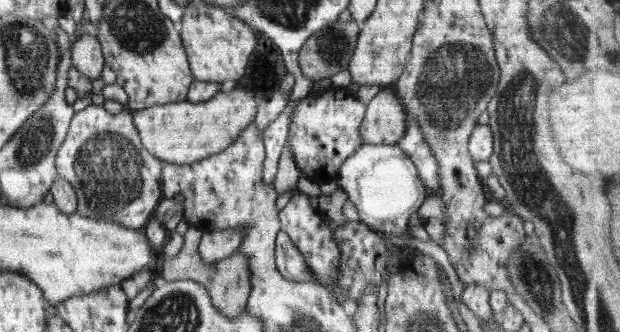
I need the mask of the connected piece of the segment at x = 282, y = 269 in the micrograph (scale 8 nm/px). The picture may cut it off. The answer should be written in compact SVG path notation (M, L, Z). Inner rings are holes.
M280 231L275 243L275 264L277 270L293 282L318 282L310 267L306 265L301 252L292 244L289 235Z

